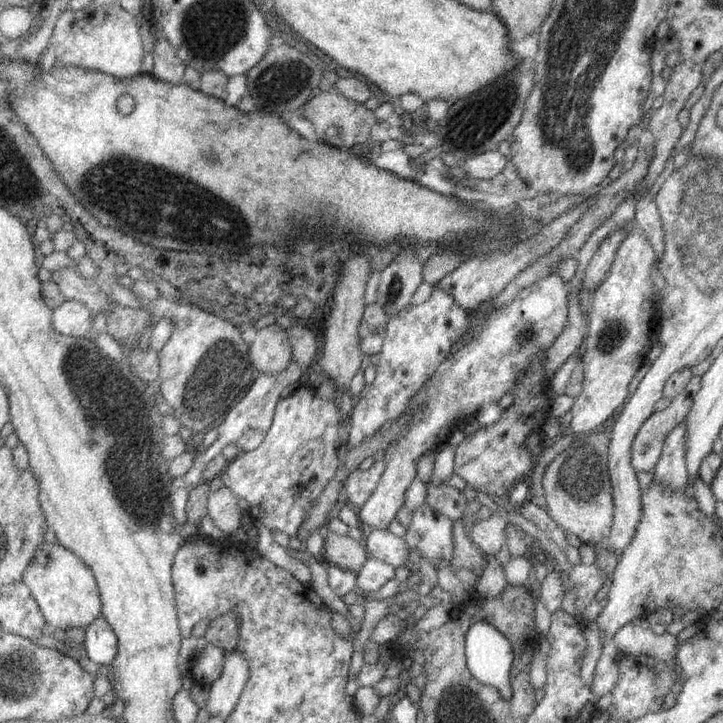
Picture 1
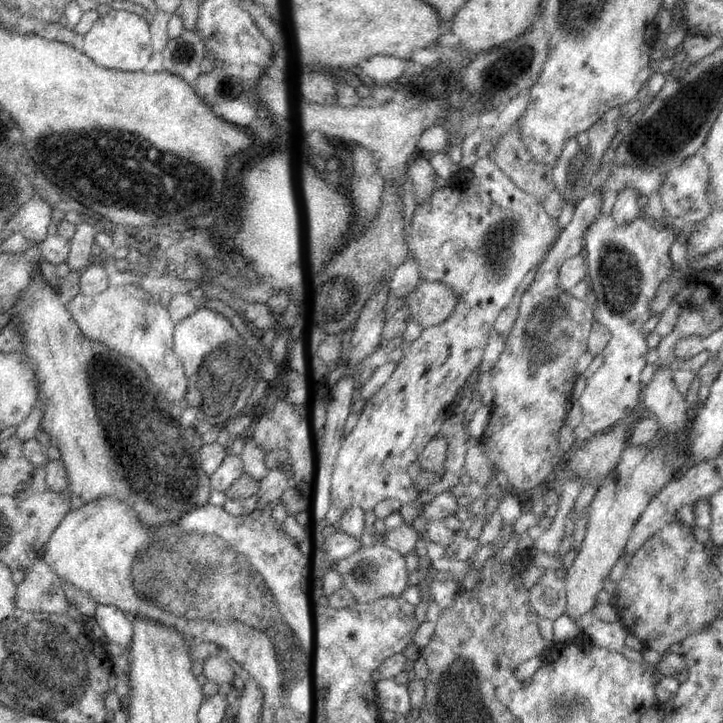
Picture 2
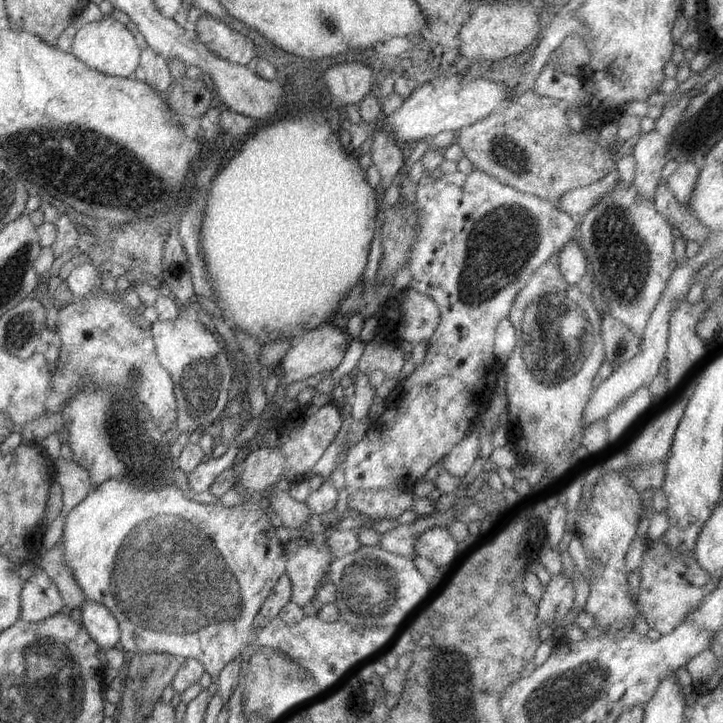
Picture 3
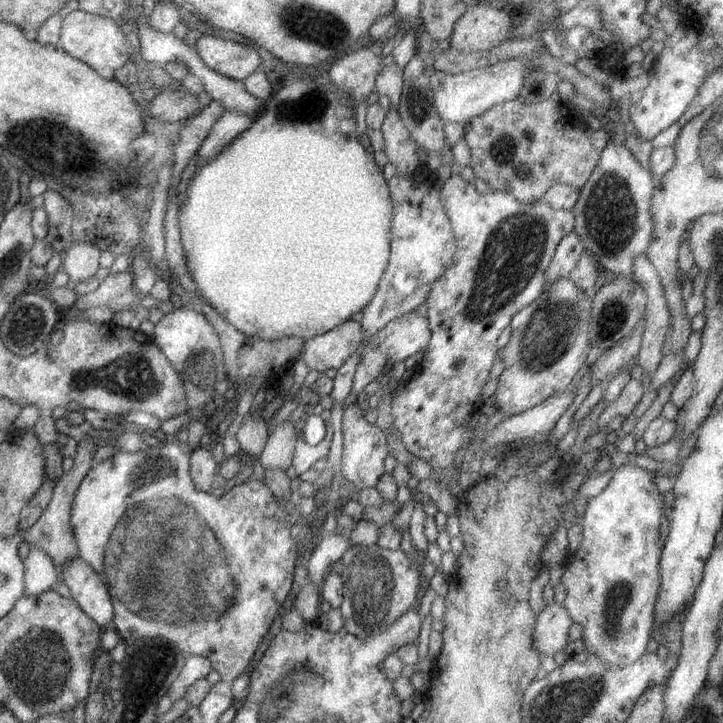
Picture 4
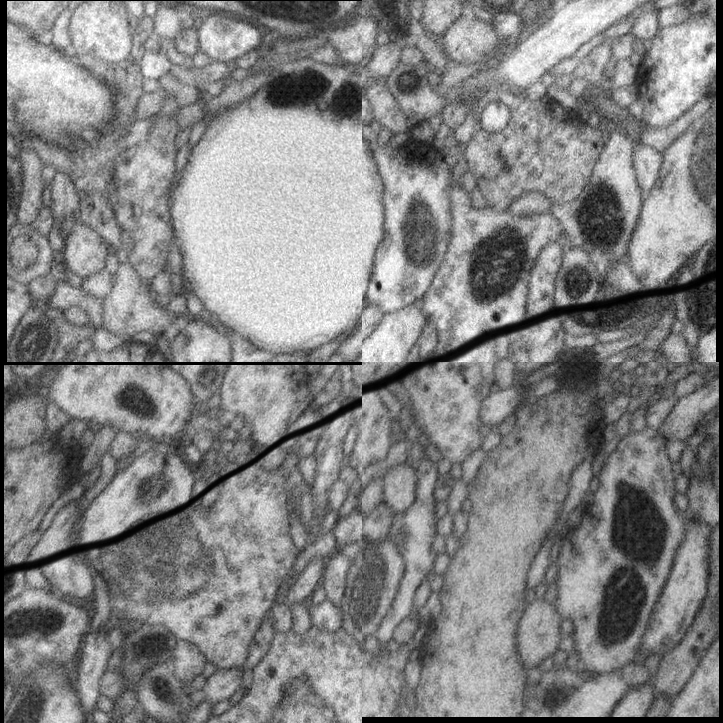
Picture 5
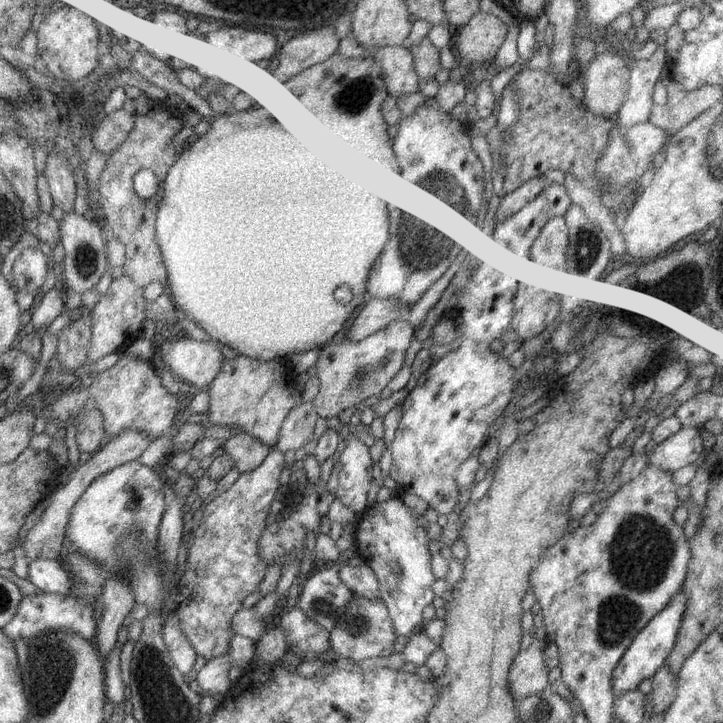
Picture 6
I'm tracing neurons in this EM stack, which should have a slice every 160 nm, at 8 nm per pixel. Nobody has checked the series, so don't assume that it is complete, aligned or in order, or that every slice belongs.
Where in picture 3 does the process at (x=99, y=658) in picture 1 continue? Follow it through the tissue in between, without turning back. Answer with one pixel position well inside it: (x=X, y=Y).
(x=100, y=624)

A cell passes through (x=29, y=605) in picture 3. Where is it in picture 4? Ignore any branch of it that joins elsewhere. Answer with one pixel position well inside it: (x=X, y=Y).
(x=41, y=573)

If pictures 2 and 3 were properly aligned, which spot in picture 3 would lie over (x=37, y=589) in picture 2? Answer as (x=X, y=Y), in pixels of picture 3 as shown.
(x=35, y=604)

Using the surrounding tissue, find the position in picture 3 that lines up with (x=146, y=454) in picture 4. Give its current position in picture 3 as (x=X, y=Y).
(x=147, y=463)

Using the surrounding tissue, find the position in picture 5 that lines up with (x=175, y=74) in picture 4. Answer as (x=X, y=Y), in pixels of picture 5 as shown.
(x=176, y=59)

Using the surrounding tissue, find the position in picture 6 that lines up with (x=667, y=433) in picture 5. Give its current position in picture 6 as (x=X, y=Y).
(x=675, y=454)

